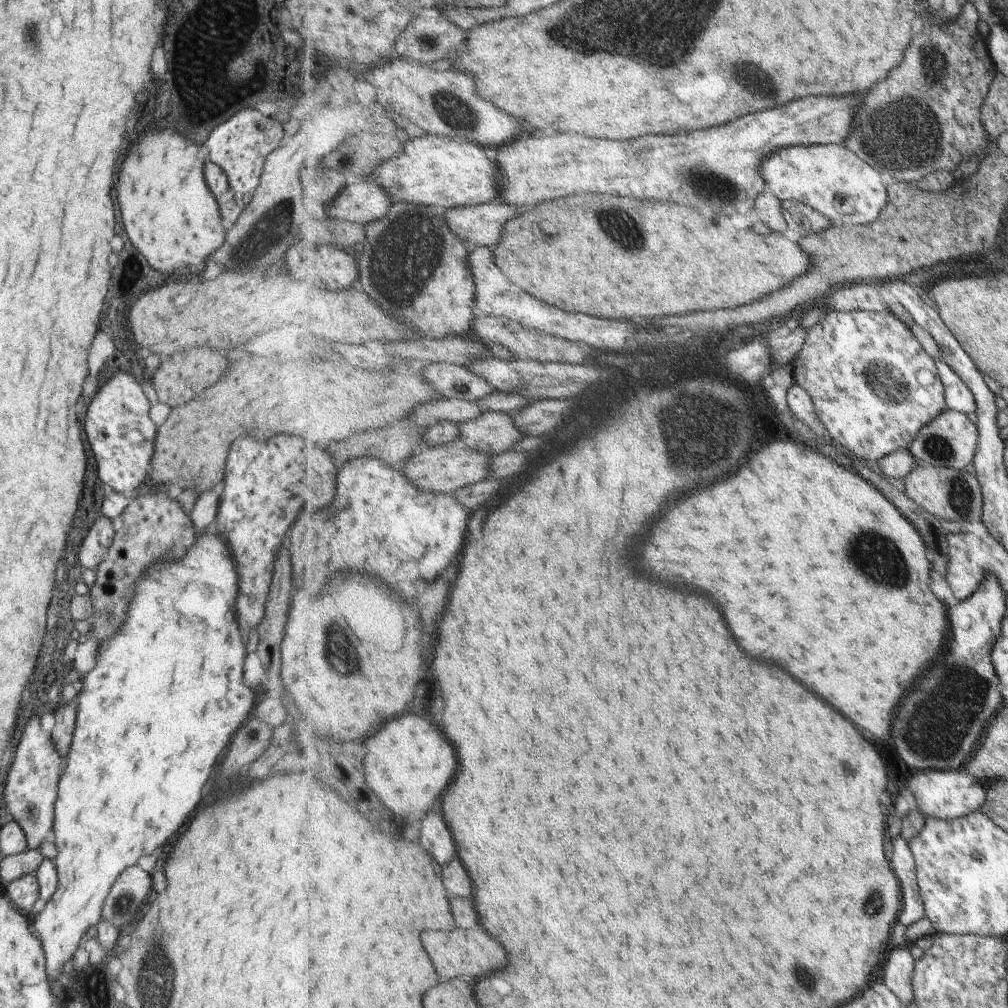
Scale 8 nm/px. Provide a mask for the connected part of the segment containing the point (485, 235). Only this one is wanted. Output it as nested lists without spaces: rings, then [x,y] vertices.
[[[495,201],[444,210],[444,217],[453,234],[468,247],[494,248],[501,240],[505,223],[519,217],[525,208]]]

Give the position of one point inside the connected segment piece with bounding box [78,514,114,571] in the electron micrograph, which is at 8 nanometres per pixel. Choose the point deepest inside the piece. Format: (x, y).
(91, 552)

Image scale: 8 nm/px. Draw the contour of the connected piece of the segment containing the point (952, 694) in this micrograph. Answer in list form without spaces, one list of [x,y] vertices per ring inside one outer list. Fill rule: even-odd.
[[[987,573],[982,584],[964,601],[949,608],[951,650],[933,664],[917,690],[909,694],[893,726],[895,746],[915,772],[964,770],[967,756],[973,752],[985,728],[985,720],[993,716],[1001,696],[990,654],[1005,612],[1005,593],[999,581]]]

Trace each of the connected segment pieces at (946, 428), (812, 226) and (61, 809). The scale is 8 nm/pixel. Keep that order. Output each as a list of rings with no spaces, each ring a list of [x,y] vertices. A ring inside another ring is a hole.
[[[947,408],[935,420],[926,424],[910,446],[918,463],[931,467],[951,467],[963,470],[977,452],[977,427],[967,420],[967,414]]]
[[[785,201],[782,205],[790,228],[798,230],[801,236],[819,234],[833,226],[828,216],[804,202]]]
[[[211,522],[203,536],[195,540],[191,550],[185,554],[183,560],[171,562],[164,559],[157,565],[153,564],[140,578],[141,582],[135,584],[133,598],[129,602],[129,612],[125,624],[119,628],[119,632],[105,642],[105,648],[97,652],[93,670],[87,674],[83,680],[83,690],[77,698],[76,715],[74,718],[74,729],[69,752],[65,756],[63,768],[56,788],[56,799],[52,808],[53,844],[56,854],[52,858],[56,868],[56,887],[49,900],[45,903],[41,912],[35,914],[33,919],[33,930],[37,932],[44,952],[44,971],[46,977],[52,985],[58,984],[62,980],[61,968],[67,960],[71,959],[73,952],[77,950],[79,940],[83,938],[86,930],[95,926],[100,919],[104,898],[107,896],[111,885],[116,881],[117,876],[127,868],[137,862],[137,858],[155,852],[165,840],[169,840],[177,828],[185,822],[189,816],[191,808],[197,804],[201,788],[205,786],[215,760],[227,746],[231,734],[239,728],[247,714],[251,712],[253,706],[253,691],[243,686],[243,661],[246,655],[245,639],[243,638],[238,624],[235,622],[233,614],[233,600],[237,594],[237,584],[235,584],[235,572],[233,572],[232,560],[229,560],[229,552],[226,543],[221,542],[219,536],[213,534],[216,529],[215,522]]]

